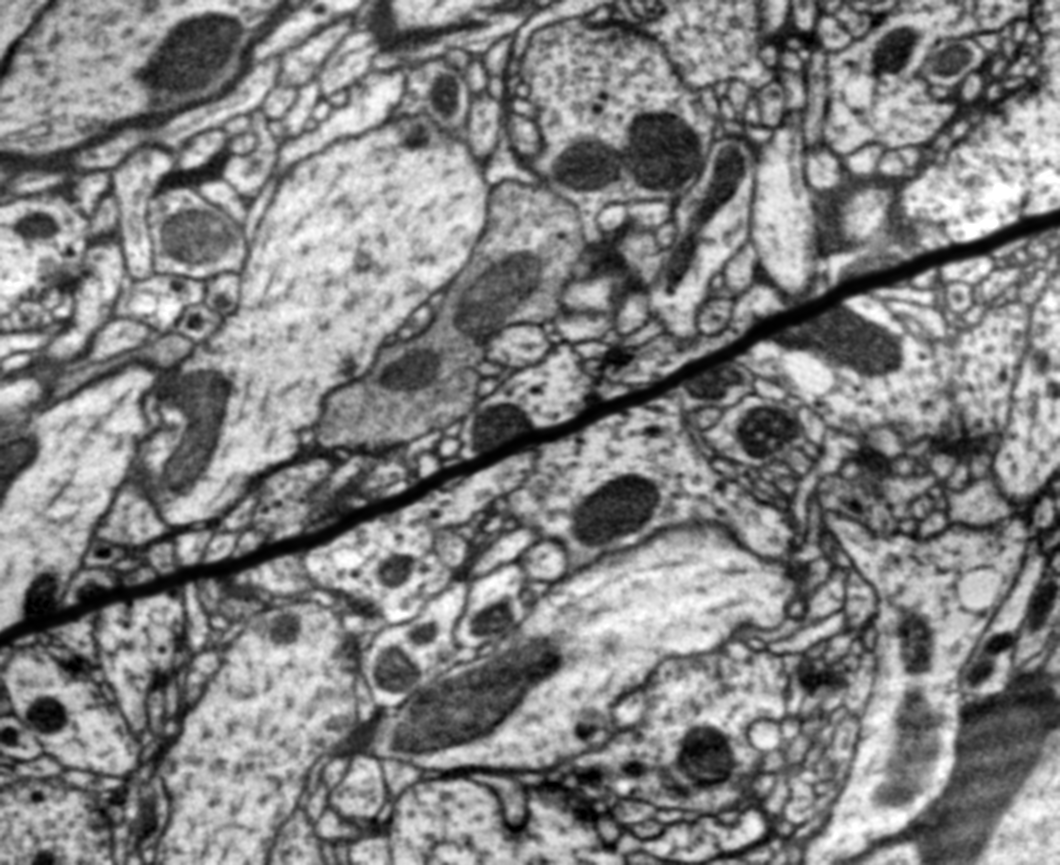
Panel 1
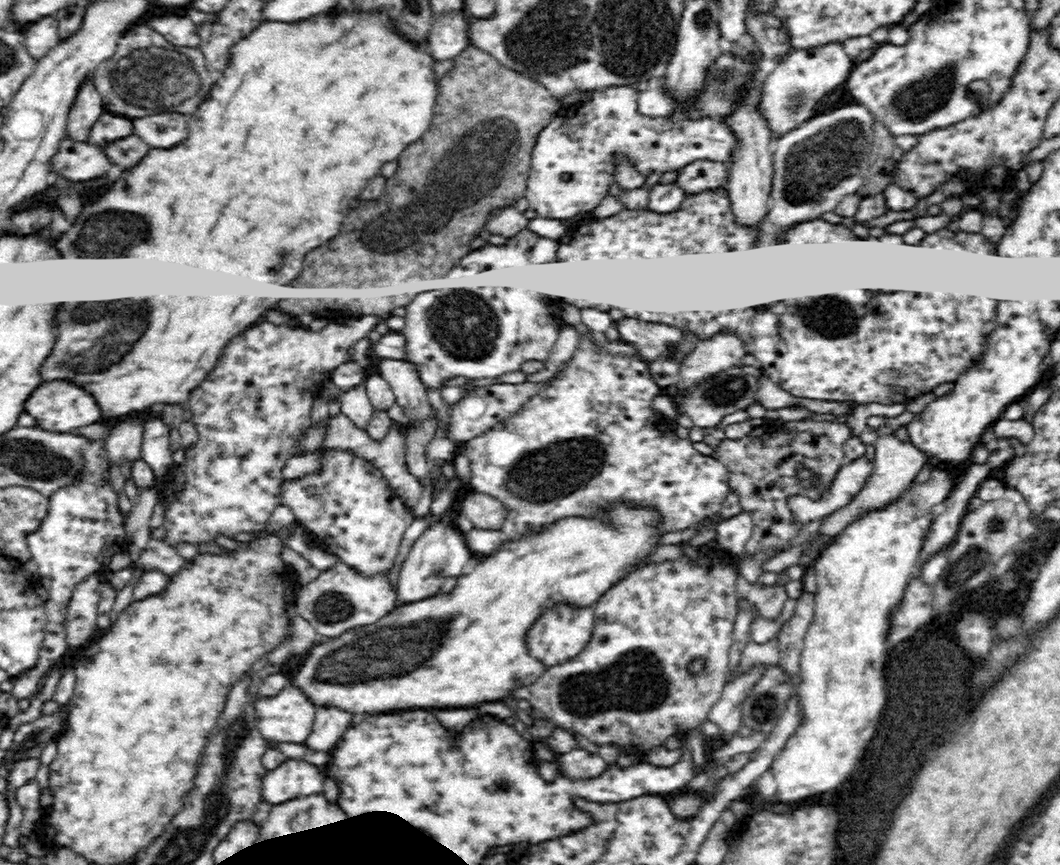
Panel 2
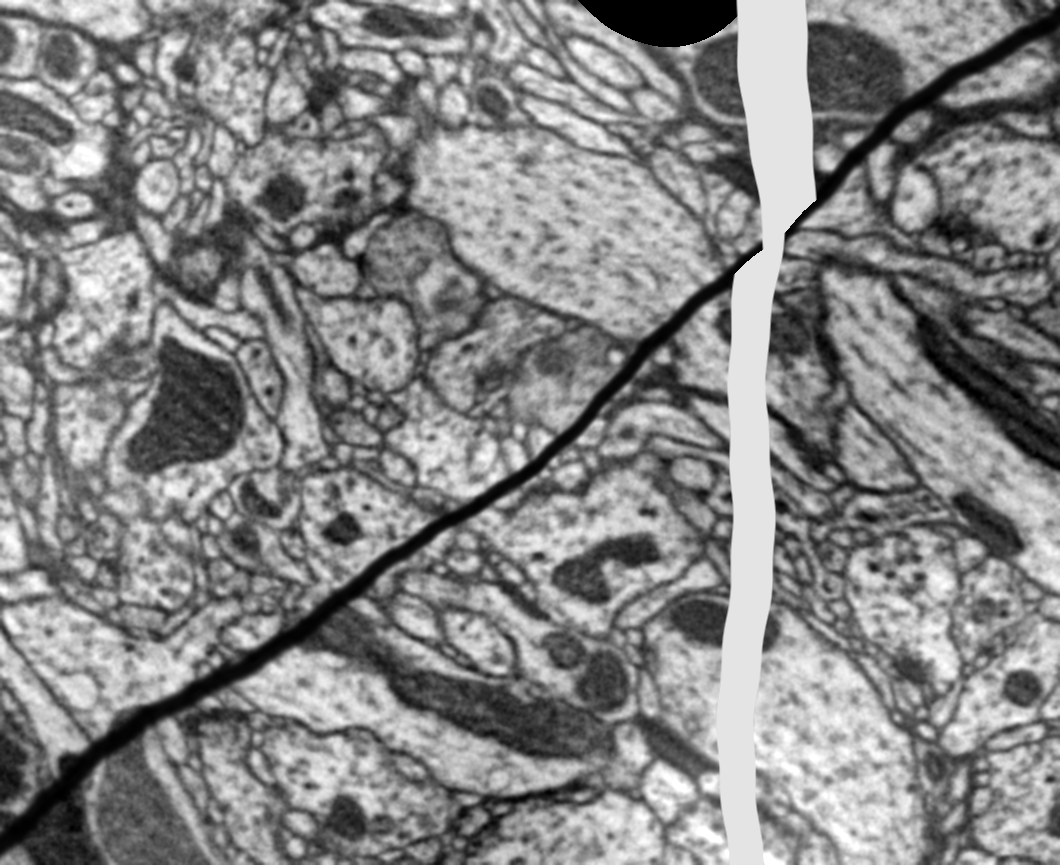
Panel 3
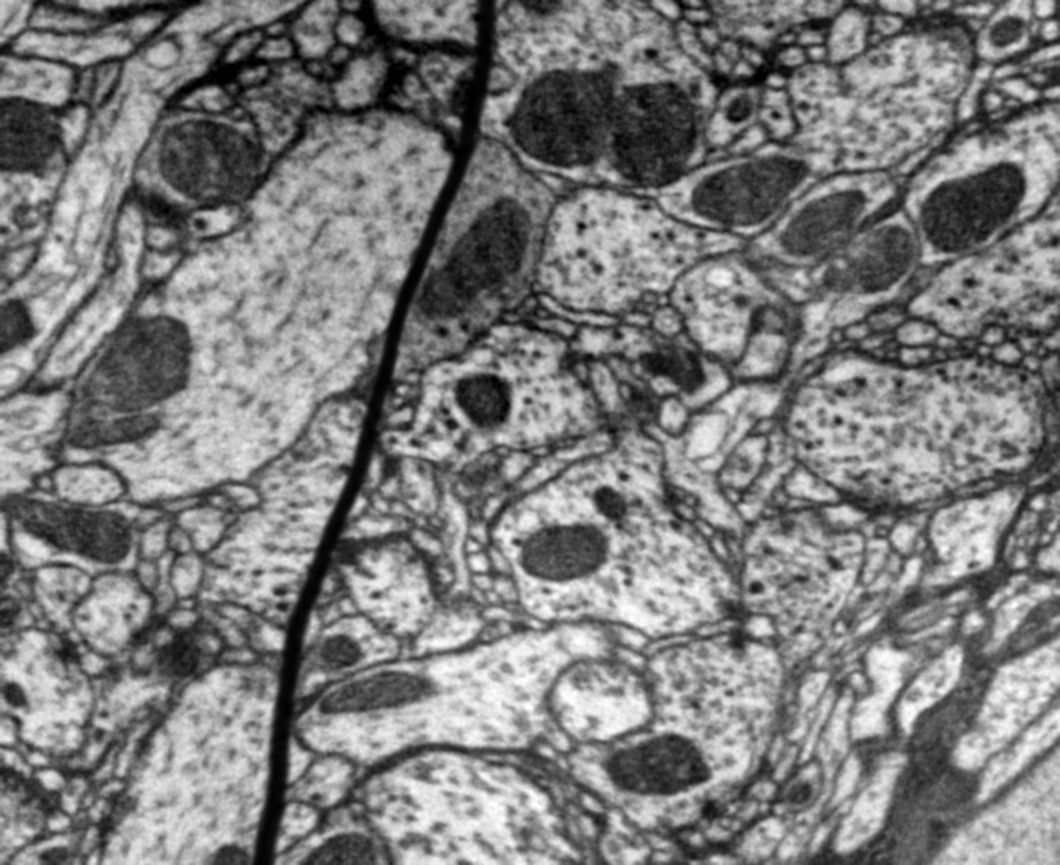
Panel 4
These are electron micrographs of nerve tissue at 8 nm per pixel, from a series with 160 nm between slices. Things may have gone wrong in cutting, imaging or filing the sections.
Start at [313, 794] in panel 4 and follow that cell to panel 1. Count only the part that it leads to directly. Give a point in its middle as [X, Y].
[397, 776]

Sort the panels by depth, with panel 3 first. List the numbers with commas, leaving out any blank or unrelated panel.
3, 1, 2, 4

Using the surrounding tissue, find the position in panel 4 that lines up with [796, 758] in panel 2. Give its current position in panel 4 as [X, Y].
[833, 824]

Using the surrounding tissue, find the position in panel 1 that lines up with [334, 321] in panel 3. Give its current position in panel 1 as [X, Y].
[624, 272]

